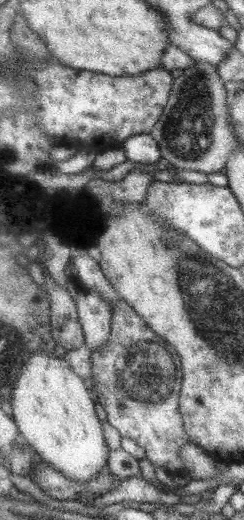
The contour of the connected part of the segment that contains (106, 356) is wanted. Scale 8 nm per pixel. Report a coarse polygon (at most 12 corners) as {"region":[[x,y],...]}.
{"region":[[125,300],[92,351],[121,438],[174,476],[191,440],[174,347]]}

